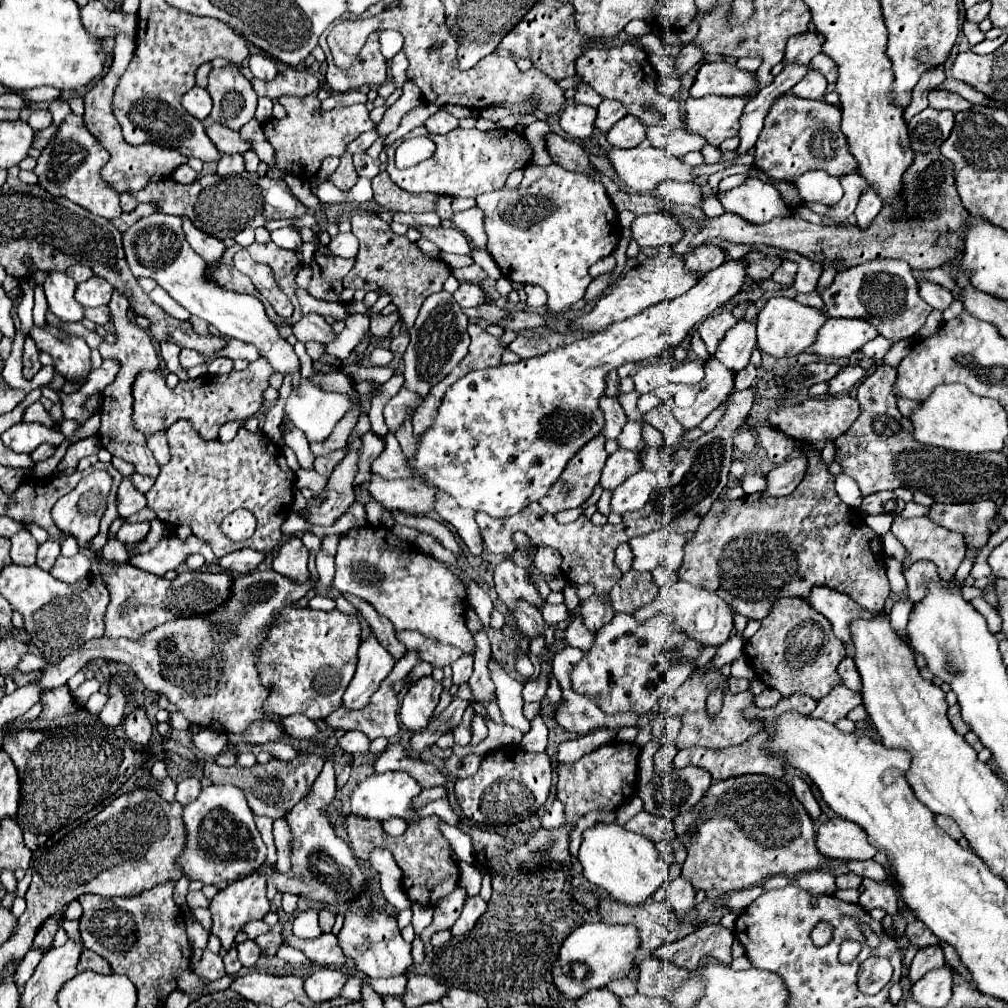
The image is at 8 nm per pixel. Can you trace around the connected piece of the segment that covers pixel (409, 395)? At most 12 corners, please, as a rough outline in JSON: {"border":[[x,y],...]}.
{"border":[[401,387],[383,409],[395,433],[425,397]]}

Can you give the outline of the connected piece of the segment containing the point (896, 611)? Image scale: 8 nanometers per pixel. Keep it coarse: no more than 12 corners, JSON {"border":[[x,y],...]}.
{"border":[[897,602],[889,614],[891,626],[908,645],[906,627],[913,604]]}

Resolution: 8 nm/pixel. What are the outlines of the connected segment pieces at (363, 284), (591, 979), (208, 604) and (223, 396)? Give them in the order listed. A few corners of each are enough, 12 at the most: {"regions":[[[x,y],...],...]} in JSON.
{"regions":[[[355,211],[355,267],[343,287],[387,291],[411,329],[451,269]],[[579,925],[553,963],[553,985],[581,997],[633,971],[633,925]],[[127,563],[105,569],[105,637],[139,641],[173,617],[213,613],[229,573],[167,581]],[[273,369],[181,381],[143,371],[133,385],[135,427],[167,431],[179,419],[215,439],[221,425],[261,409]]]}

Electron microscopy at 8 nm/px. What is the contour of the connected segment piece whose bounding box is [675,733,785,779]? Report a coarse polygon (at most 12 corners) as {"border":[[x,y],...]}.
{"border":[[767,735],[725,747],[681,749],[675,767],[713,779],[761,773],[783,779],[783,761],[761,751]]}

